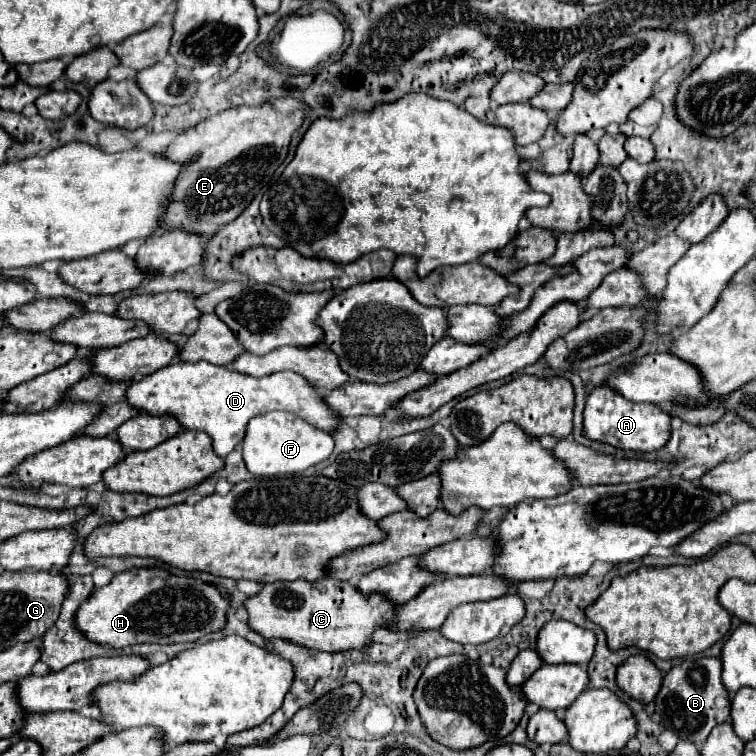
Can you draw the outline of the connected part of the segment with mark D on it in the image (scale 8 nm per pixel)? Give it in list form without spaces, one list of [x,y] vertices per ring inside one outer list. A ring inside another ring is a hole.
[[[174,360],[172,366],[134,382],[128,388],[128,402],[148,414],[172,414],[184,428],[204,430],[212,438],[214,452],[228,456],[246,434],[248,420],[270,412],[284,410],[306,420],[310,426],[318,426],[324,432],[336,432],[344,422],[334,410],[328,410],[322,394],[306,378],[296,372],[276,372],[270,376],[254,378],[240,374],[226,366],[214,366],[210,362],[184,362]]]

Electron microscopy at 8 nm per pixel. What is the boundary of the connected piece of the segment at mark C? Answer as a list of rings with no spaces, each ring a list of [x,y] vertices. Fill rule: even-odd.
[[[324,576],[316,582],[294,580],[266,584],[256,596],[246,600],[246,610],[250,628],[264,638],[286,638],[314,650],[342,652],[370,646],[372,634],[386,628],[384,622],[392,618],[396,606],[392,606],[388,598],[380,598],[380,594],[364,598],[364,594],[360,594],[350,582]]]

